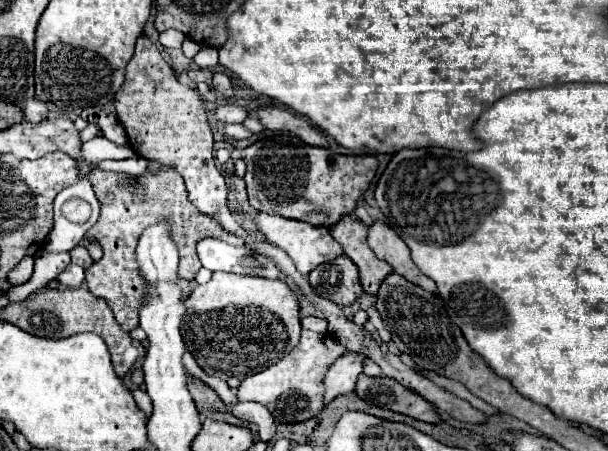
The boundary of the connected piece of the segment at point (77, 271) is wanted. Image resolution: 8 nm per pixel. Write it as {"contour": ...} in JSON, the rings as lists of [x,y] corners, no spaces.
{"contour":[[[69,264],[69,266],[57,276],[57,280],[59,280],[63,286],[67,286],[67,288],[79,288],[79,286],[83,284],[83,280],[85,280],[85,270],[83,270],[81,266]]]}

